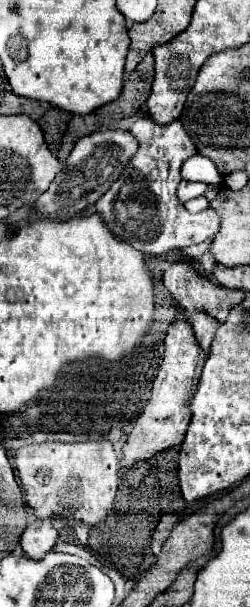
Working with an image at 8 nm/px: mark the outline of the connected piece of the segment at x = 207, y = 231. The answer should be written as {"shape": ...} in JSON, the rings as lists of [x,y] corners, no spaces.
{"shape":[[[145,114],[131,126],[131,132],[141,142],[139,152],[131,158],[119,180],[95,202],[93,210],[99,212],[105,222],[111,222],[109,228],[115,236],[127,240],[135,250],[141,250],[147,256],[161,256],[169,250],[187,248],[213,238],[219,232],[219,216],[215,210],[209,207],[199,214],[191,214],[177,200],[181,164],[195,154],[195,144],[183,130],[183,124],[173,120],[171,124],[161,126]]]}

